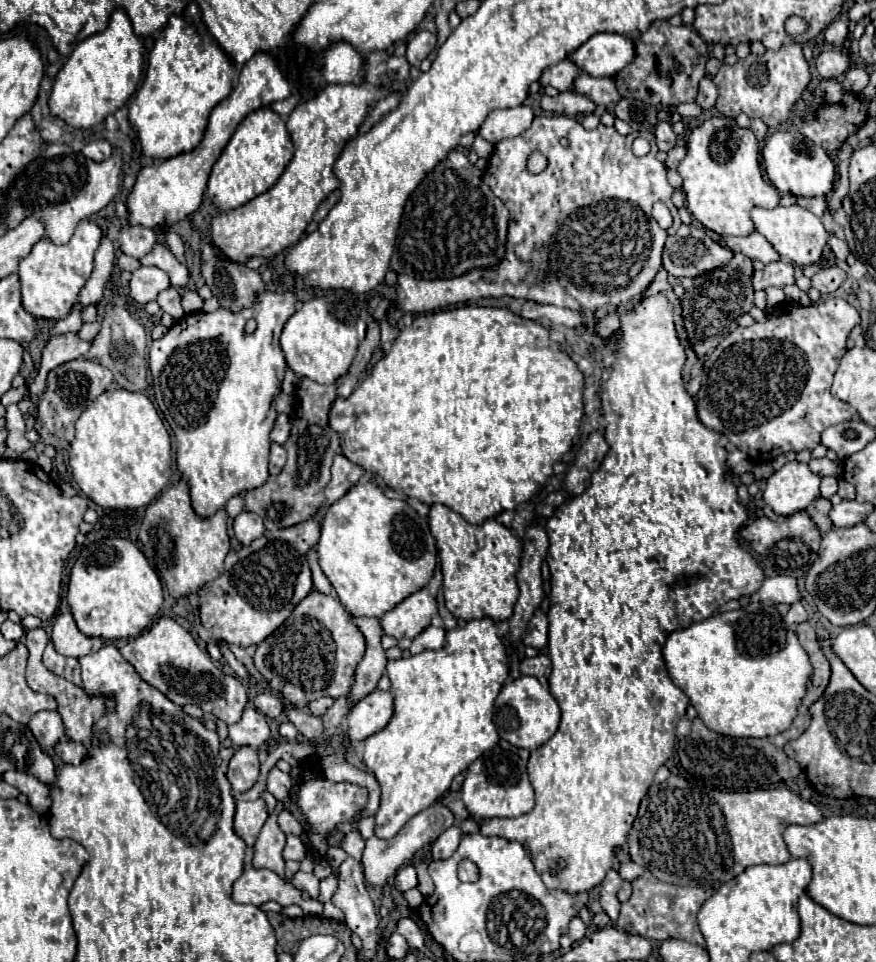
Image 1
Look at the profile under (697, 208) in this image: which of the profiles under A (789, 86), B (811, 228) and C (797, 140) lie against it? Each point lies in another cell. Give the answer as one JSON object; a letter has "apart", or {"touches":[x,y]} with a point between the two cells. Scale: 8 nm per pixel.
{"A":{"touches":[728,117]},"B":{"touches":[763,208]},"C":{"touches":[764,174]}}

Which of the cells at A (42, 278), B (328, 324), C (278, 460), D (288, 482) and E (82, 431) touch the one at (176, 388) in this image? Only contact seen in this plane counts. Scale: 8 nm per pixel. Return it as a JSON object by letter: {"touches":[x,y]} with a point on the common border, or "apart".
{"A":"apart","B":{"touches":[279,339]},"C":{"touches":[268,459]},"D":{"touches":[257,487]},"E":{"touches":[168,428]}}

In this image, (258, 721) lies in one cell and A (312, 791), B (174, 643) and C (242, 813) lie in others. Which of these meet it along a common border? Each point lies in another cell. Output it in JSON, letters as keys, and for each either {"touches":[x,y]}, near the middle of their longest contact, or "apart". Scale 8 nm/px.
{"A":"apart","B":{"touches":[240,718]},"C":"apart"}

